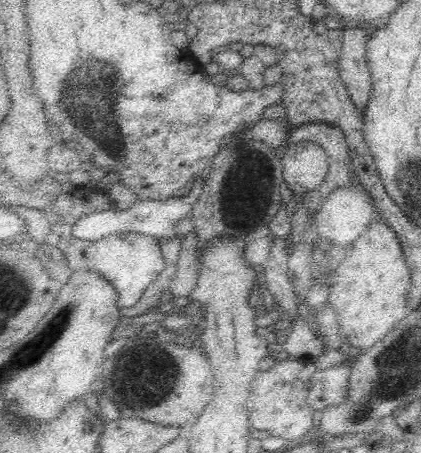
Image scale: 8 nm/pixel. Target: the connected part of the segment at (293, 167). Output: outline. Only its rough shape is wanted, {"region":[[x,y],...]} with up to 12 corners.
{"region":[[318,143],[287,146],[283,177],[296,198],[320,186],[328,172]]}

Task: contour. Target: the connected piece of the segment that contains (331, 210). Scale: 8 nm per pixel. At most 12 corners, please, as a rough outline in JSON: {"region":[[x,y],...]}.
{"region":[[356,182],[333,190],[316,212],[317,235],[348,248],[375,208]]}

